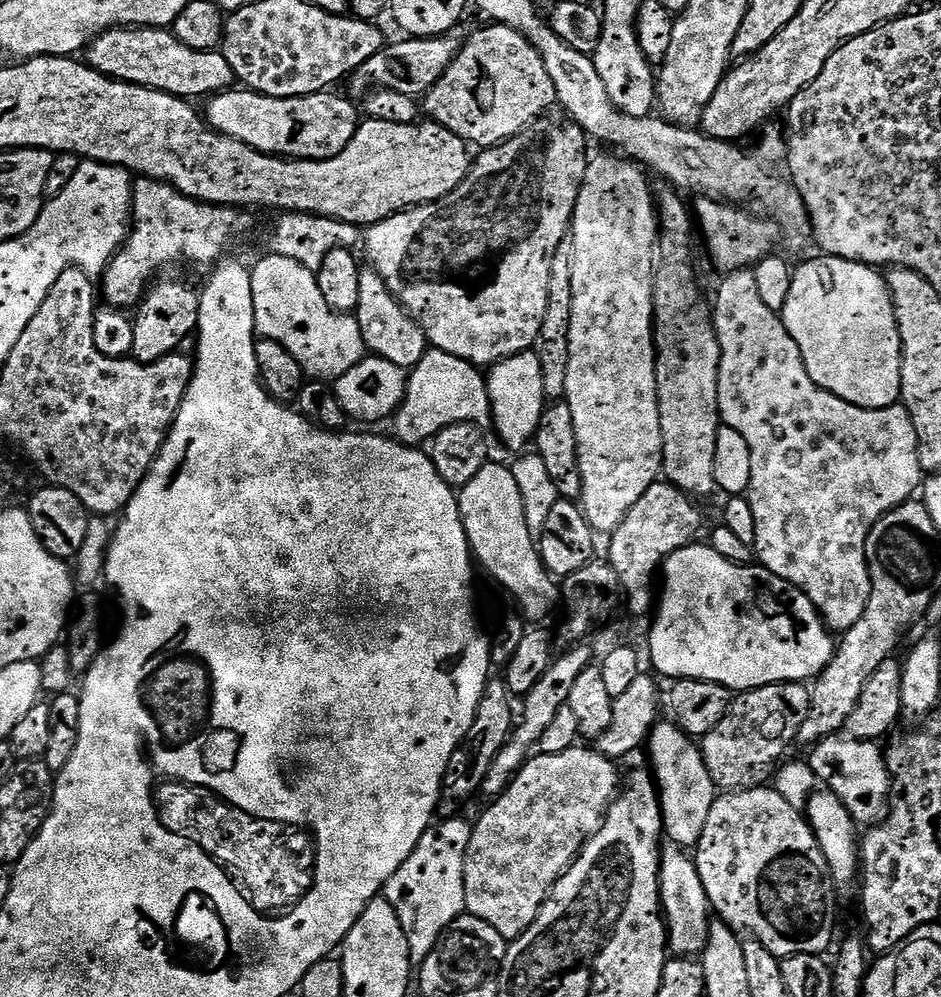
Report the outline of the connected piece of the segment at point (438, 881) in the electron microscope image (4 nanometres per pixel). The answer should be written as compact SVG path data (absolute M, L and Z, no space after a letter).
M444 818L433 823L431 828L427 828L422 834L418 846L414 846L414 854L410 854L410 858L406 858L406 862L402 862L402 866L398 866L398 870L384 885L383 899L388 900L390 906L394 906L394 914L398 914L398 922L402 922L402 930L406 934L406 942L410 946L410 954L413 961L416 962L425 960L430 954L430 950L434 950L434 946L443 932L466 912L464 867L466 866L466 850L470 846L472 837L472 824L460 819Z

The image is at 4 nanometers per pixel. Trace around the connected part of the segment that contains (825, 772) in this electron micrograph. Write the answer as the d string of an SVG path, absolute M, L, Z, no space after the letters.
M837 734L834 736L827 736L817 742L817 744L811 745L809 756L806 756L806 763L814 770L817 781L822 782L823 787L829 792L833 792L838 799L846 806L846 810L852 816L852 819L856 821L860 826L875 826L880 824L885 816L888 814L888 797L892 795L892 775L888 773L888 761L886 759L886 752L883 747L875 740L855 740L853 736L847 734Z

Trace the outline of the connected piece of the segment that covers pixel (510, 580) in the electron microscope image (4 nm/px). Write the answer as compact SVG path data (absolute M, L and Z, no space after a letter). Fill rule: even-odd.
M489 462L459 489L460 517L466 530L468 547L475 563L480 564L520 603L528 622L544 622L558 604L558 584L545 568L538 542L530 538L526 526L526 510L522 510L522 494L507 463ZM512 596L513 597L512 597ZM557 596L557 600L556 600Z

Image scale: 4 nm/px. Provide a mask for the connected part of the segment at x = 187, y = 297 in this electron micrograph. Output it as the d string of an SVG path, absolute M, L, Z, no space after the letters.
M159 280L145 291L140 303L134 308L134 350L131 359L137 360L139 364L153 364L179 353L182 341L195 333L198 322L200 292L192 289L184 280Z

